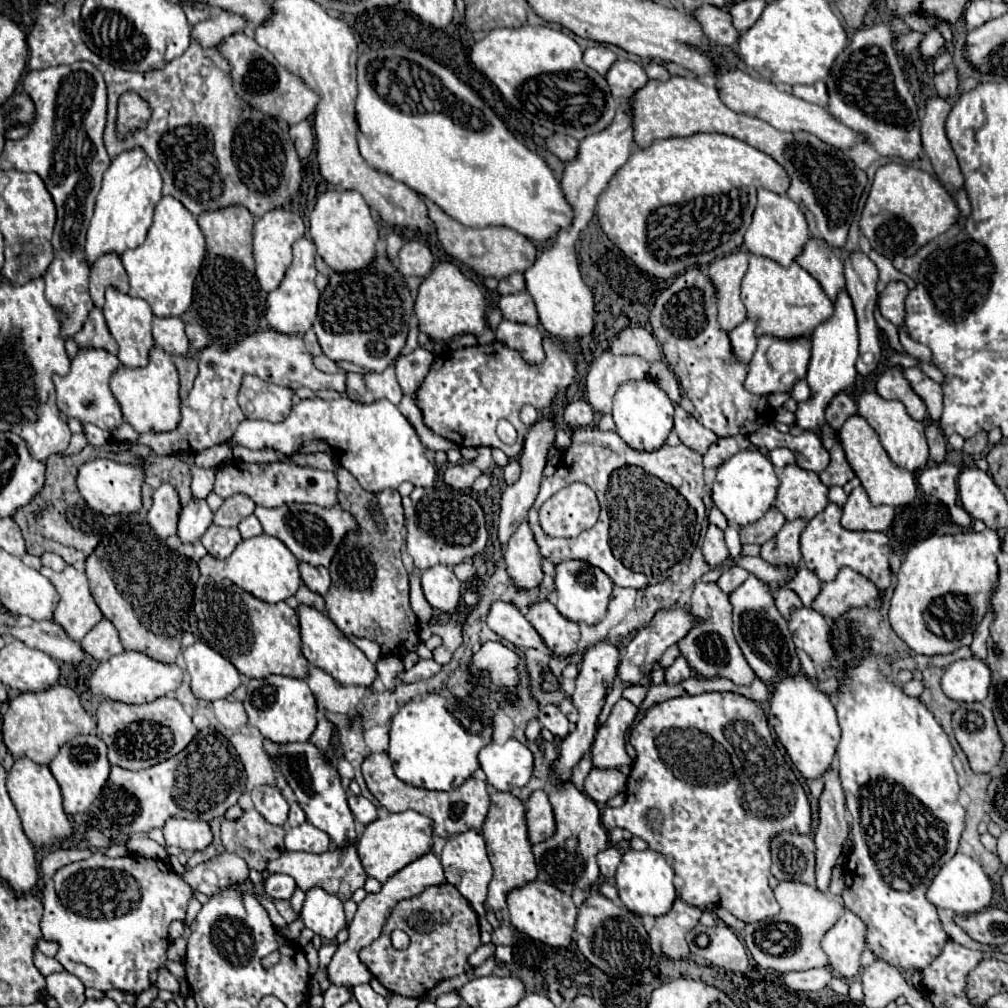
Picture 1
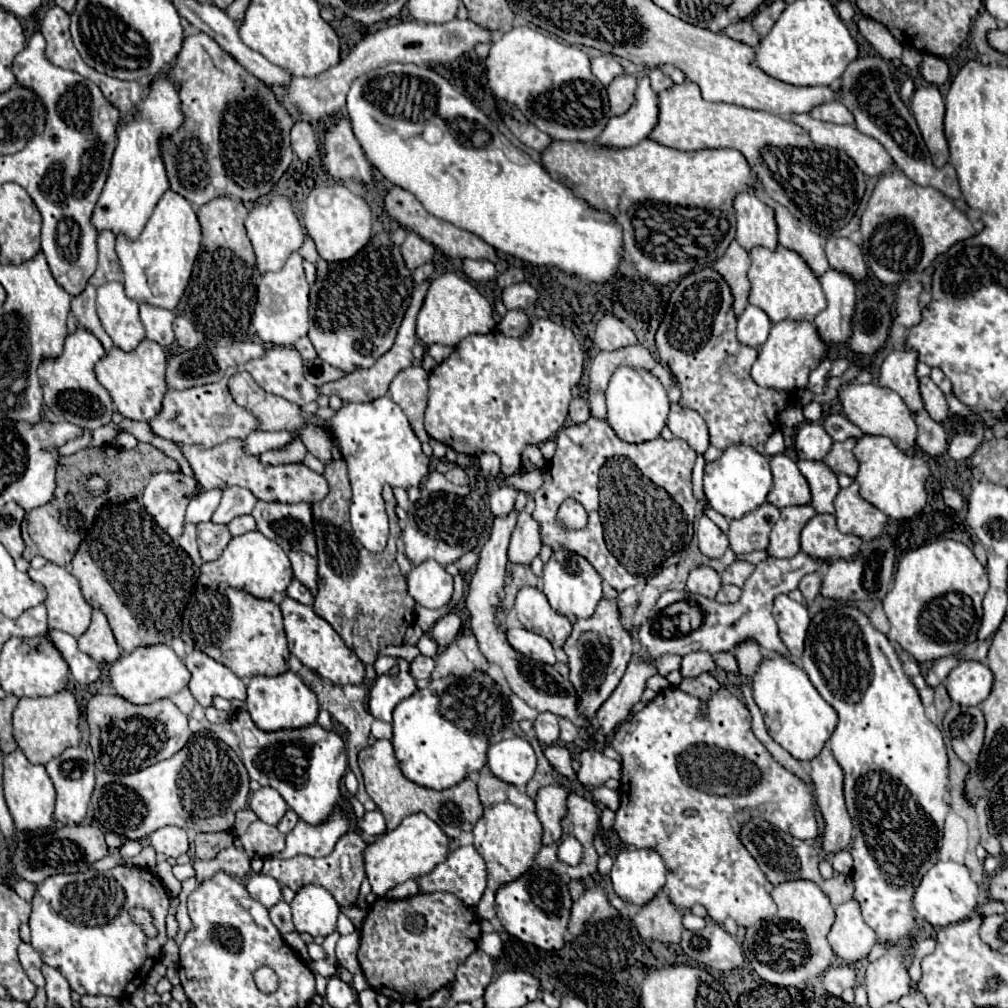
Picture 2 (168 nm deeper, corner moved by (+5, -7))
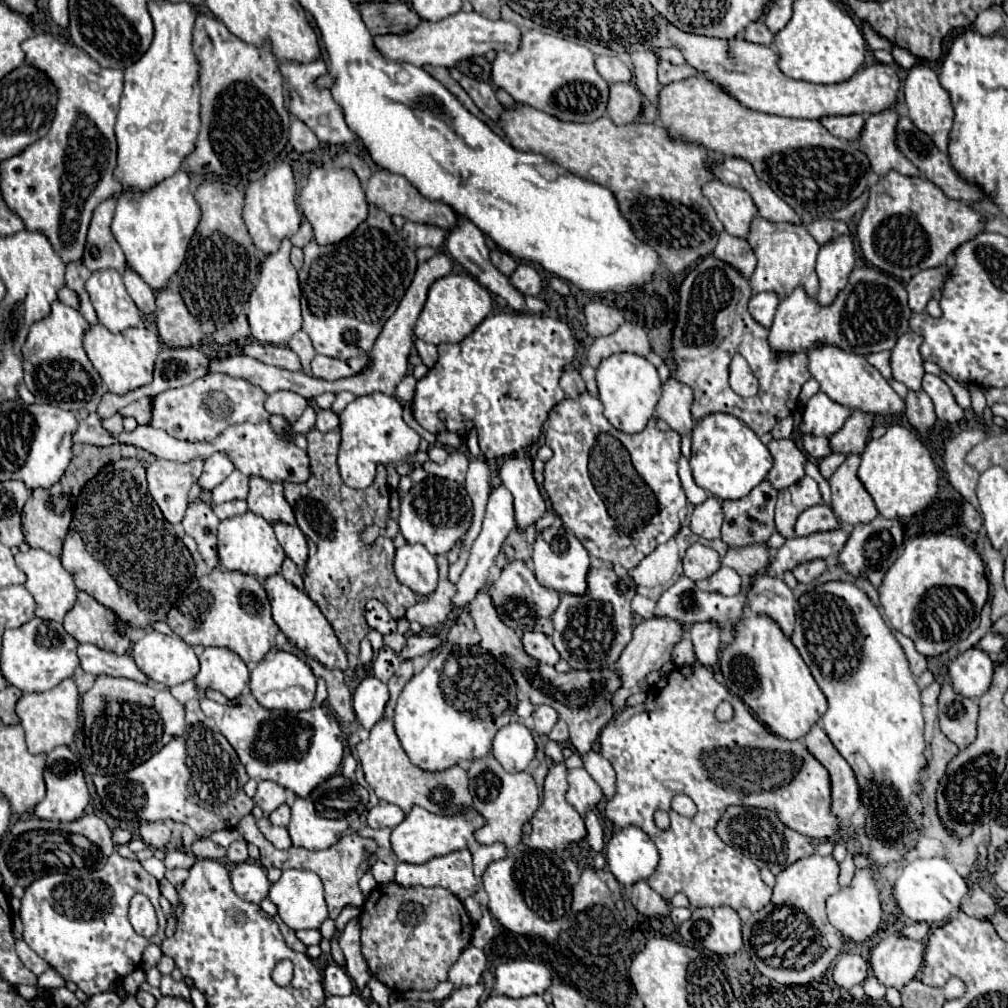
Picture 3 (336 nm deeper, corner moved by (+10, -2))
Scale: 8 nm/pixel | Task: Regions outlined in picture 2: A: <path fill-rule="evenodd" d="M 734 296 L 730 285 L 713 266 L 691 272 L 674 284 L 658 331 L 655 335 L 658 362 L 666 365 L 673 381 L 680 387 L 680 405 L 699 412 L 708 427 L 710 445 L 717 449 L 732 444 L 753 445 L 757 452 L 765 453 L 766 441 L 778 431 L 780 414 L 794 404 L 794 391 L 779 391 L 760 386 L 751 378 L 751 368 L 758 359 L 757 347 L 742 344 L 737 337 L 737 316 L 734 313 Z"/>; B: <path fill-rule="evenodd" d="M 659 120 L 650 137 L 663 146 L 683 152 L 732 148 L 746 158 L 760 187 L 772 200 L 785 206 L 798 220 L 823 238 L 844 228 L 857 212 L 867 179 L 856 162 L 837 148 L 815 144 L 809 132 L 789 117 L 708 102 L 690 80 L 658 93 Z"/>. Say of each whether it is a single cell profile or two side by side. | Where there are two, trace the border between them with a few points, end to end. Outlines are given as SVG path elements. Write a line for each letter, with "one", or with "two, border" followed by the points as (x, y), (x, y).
A: one
B: one

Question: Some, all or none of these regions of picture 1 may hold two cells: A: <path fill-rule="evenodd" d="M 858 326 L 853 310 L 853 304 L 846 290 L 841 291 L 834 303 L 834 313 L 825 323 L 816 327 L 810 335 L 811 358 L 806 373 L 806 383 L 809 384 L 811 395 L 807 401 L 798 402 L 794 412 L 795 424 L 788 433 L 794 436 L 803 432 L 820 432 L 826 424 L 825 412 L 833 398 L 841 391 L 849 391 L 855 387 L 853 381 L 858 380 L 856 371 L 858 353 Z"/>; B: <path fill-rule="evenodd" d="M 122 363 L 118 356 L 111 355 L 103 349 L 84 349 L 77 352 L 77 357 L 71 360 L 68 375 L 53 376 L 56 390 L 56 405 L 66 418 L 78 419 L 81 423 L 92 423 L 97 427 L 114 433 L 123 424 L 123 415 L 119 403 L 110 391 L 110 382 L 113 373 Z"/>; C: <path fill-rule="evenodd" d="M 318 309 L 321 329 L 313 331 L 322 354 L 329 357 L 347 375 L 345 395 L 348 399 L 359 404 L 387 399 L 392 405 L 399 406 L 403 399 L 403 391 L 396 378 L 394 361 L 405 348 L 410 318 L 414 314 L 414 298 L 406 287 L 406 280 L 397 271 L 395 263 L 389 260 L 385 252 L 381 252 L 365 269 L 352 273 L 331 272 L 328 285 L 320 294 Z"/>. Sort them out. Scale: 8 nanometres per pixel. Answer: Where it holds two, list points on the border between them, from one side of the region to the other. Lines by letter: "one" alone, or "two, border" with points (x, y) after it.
A: one
B: one
C: two, border (393, 364), (391, 363), (380, 372), (345, 373)

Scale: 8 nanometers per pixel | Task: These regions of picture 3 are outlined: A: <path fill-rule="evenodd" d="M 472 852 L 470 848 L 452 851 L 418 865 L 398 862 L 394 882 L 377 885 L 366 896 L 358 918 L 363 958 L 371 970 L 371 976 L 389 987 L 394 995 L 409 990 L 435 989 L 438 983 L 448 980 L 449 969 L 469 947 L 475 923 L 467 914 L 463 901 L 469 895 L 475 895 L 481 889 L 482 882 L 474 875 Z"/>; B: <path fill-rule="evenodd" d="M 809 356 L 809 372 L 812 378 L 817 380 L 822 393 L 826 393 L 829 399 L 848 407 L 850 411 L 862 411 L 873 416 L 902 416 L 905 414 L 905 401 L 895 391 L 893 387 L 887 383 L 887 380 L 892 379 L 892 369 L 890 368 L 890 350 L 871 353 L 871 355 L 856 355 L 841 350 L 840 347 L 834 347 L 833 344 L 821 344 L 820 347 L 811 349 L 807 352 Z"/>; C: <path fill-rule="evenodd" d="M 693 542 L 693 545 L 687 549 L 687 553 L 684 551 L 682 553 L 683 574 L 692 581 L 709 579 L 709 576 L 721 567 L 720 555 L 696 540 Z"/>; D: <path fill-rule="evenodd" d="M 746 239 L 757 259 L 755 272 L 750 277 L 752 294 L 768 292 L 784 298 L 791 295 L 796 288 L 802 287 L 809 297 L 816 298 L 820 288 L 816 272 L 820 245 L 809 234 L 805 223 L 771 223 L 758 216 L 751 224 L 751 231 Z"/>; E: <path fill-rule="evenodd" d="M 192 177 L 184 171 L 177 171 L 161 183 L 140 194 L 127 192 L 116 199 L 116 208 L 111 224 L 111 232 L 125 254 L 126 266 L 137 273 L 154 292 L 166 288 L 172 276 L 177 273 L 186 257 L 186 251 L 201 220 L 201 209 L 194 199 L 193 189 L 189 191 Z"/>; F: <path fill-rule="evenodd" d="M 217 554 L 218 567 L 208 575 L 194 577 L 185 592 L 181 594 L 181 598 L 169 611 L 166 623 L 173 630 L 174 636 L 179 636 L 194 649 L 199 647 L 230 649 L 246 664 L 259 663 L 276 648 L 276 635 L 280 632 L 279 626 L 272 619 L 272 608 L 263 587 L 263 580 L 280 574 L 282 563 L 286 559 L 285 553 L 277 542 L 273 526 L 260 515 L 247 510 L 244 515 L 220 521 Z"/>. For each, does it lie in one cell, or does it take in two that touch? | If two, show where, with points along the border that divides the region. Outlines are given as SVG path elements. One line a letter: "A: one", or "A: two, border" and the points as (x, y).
A: two, border (394, 882), (405, 887), (417, 884), (423, 886), (443, 886), (462, 902)
B: two, border (866, 356), (867, 361), (886, 380)
C: one
D: one
E: one
F: two, border (218, 567), (251, 574), (262, 581)

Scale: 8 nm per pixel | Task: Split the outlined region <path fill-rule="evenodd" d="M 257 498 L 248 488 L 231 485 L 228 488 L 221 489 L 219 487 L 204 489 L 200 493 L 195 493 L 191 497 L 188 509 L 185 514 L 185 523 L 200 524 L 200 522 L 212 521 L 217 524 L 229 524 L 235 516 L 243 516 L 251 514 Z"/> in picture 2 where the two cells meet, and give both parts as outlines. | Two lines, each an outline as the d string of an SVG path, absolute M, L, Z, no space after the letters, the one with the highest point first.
M236 485L228 486L223 489L222 499L212 514L211 521L227 525L235 516L251 514L256 501L256 496L248 488Z
M219 487L204 489L191 497L185 514L185 523L200 524L200 522L211 521L212 514L222 499L223 489Z

